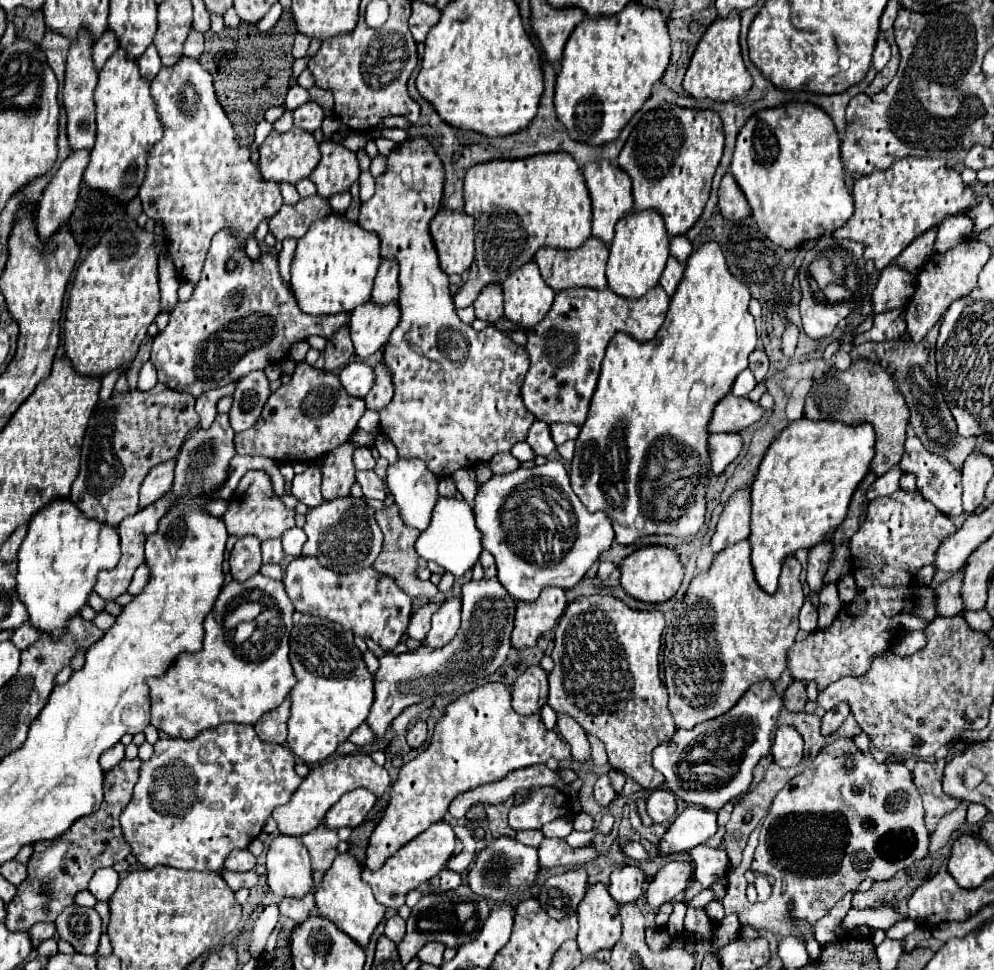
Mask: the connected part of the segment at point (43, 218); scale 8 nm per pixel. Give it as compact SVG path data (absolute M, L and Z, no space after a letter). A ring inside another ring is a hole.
M88 150L70 154L62 162L56 176L50 180L42 196L42 202L36 210L36 228L38 228L38 236L44 242L48 242L72 216L76 208L82 176L88 166L88 158L90 158Z

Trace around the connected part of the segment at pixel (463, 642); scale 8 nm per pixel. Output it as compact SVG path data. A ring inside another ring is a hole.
M498 578L470 580L462 586L462 626L458 634L442 648L430 648L420 644L416 650L408 650L400 656L386 652L380 658L380 668L374 676L374 704L370 708L368 724L376 738L382 738L390 722L408 706L418 704L426 698L446 696L454 690L466 686L470 680L482 680L494 674L508 656L508 640L514 626L516 600L500 586ZM476 612L476 624L474 624ZM476 634L476 642L468 644L468 636Z

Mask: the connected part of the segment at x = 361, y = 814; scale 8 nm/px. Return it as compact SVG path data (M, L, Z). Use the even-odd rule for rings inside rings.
M356 788L344 794L328 812L326 812L326 826L332 830L338 828L356 828L364 822L366 814L372 810L376 802L376 794L364 788Z

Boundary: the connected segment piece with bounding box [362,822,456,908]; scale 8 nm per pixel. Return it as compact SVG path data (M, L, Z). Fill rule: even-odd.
M436 822L426 832L422 832L420 836L410 840L406 846L402 846L380 870L372 872L364 868L362 880L372 886L374 896L380 904L400 908L410 890L416 890L422 882L428 882L430 878L438 876L446 868L446 862L454 854L454 842L456 842L456 836L452 826L448 822Z

